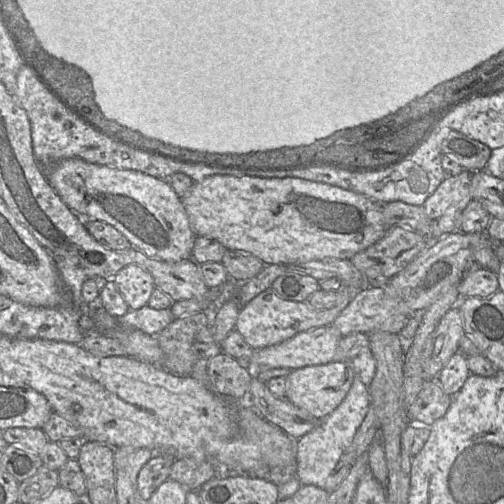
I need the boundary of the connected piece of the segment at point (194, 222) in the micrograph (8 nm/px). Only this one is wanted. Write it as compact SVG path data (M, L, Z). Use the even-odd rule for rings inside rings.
M214 175L193 182L181 202L196 236L214 239L227 250L252 254L264 265L299 264L324 258L351 259L380 240L388 230L382 212L384 203L337 186L302 178Z

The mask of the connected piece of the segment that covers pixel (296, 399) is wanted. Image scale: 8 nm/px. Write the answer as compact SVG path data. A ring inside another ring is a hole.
M333 361L292 370L286 376L286 399L296 407L309 412L315 418L323 419L343 401L354 377L355 373L352 367L343 361Z

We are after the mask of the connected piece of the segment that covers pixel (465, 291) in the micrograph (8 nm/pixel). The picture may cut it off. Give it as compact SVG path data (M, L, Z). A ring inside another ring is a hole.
M474 266L470 268L458 283L460 300L467 297L489 297L499 288L496 273Z

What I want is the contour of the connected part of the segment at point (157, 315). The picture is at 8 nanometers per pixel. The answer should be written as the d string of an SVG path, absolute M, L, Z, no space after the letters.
M148 305L116 318L122 327L137 329L150 336L157 336L175 319L170 308L156 310Z

